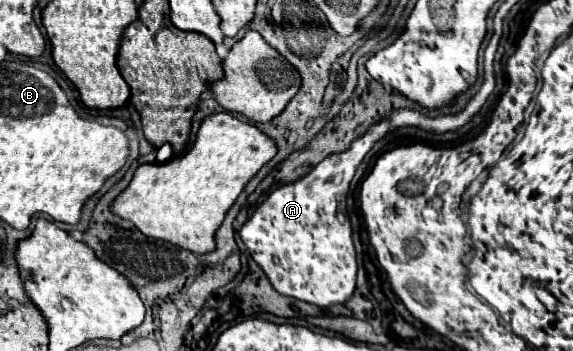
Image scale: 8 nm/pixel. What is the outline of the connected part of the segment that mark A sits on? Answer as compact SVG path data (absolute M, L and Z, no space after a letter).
M486 55L484 61L484 83L476 93L476 97L466 105L466 109L460 115L442 115L438 119L428 119L420 111L400 109L398 113L394 113L392 121L382 121L378 125L372 125L370 133L354 141L348 151L326 157L310 171L310 175L302 177L296 183L284 185L268 195L268 199L244 223L244 227L240 229L240 237L248 247L252 259L264 269L276 291L318 307L332 307L338 303L346 303L352 297L356 289L358 265L356 265L356 249L352 241L352 225L346 211L346 196L348 185L358 165L380 139L402 127L416 127L428 133L442 135L448 131L458 131L460 127L470 123L496 87L494 69L490 63L492 59L488 57L492 55Z

